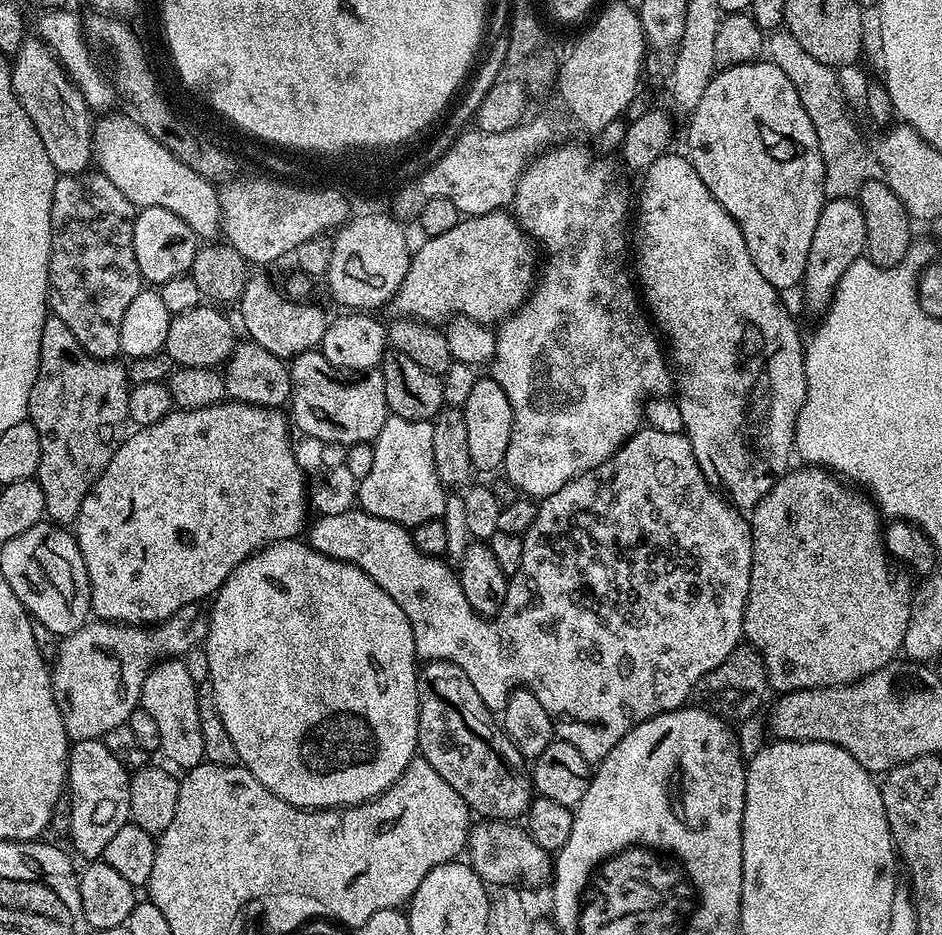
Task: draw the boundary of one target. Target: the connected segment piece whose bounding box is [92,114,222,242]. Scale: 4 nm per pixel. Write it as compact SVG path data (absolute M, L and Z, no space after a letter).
M112 114L101 115L104 117L95 121L92 130L92 158L100 173L110 178L110 182L114 182L114 186L118 186L118 190L122 190L122 194L126 194L128 201L135 204L137 209L162 206L170 210L170 214L178 214L178 218L182 218L182 222L186 222L186 226L190 226L201 241L215 241L222 232L217 185L202 178L202 174L190 170L186 162L178 162L178 158L174 158L174 154L170 154L170 150L166 150L166 146L162 146L162 142L153 138L143 124L137 122L131 115L128 115L129 117L108 115Z

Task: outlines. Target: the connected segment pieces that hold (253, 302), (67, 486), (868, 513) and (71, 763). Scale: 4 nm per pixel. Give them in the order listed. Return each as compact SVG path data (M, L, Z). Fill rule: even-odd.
M249 275L244 281L244 292L238 301L240 316L244 319L247 339L253 340L262 350L281 358L291 358L319 349L328 329L329 317L312 302L297 302L276 288L264 276Z
M44 317L40 365L30 390L27 419L38 430L40 457L34 478L42 486L46 516L61 526L75 521L86 494L129 431L130 381L127 367L120 363L86 354L62 318Z
M800 466L797 472L795 470L785 472L780 477L780 481L766 494L766 498L756 503L756 507L750 512L750 523L752 525L752 569L750 590L744 603L743 639L764 659L769 685L777 693L798 691L808 687L834 687L838 684L854 683L879 668L893 663L901 655L904 635L910 622L913 585L908 584L906 577L895 576L892 573L892 568L888 565L890 555L885 548L882 535L881 513L863 491L842 482L841 477L829 472L827 468Z
M103 739L78 741L71 745L68 753L67 795L72 798L70 810L70 843L76 847L77 857L85 856L85 861L92 862L103 857L110 838L122 830L122 826L130 820L130 772L125 768L123 759L116 756L104 745Z

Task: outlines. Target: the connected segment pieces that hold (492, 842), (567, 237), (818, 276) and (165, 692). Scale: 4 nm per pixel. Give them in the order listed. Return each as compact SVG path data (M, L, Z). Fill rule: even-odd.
M482 820L469 829L466 856L469 867L488 886L508 886L522 880L530 886L544 885L551 879L554 860L551 853L534 842L527 829L507 821Z
M568 143L553 146L538 155L535 160L531 160L525 166L524 173L521 174L520 180L516 184L516 193L510 205L516 223L541 249L544 247L549 252L549 256L548 261L545 264L543 261L542 264L542 279L529 292L528 299L511 316L499 321L498 327L495 329L495 357L490 364L491 379L496 380L502 386L502 390L506 390L506 396L510 398L512 407L512 433L502 472L521 494L533 498L543 498L562 490L562 486L569 480L575 480L583 472L589 472L594 466L608 460L613 452L641 427L642 421L645 419L646 401L651 397L659 397L661 394L667 393L674 380L669 361L666 359L665 349L662 347L661 337L654 331L653 325L642 307L641 297L638 295L637 289L636 292L632 289L632 280L628 277L627 270L624 269L624 255L627 252L629 255L630 252L630 228L629 225L628 228L624 225L628 212L626 209L620 208L620 192L612 185L612 168L604 160L595 160L582 145Z
M829 199L825 203L822 214L818 214L818 227L814 229L814 238L810 242L810 254L806 258L806 270L802 281L804 288L804 300L812 308L823 309L831 301L832 295L836 293L836 286L842 274L853 262L861 259L866 252L866 218L862 218L862 210L855 199L846 200Z
M167 658L153 664L142 686L139 707L154 718L160 739L159 751L169 760L169 765L177 764L180 770L196 768L205 763L202 750L202 730L198 718L198 685L190 678L187 663L180 658Z

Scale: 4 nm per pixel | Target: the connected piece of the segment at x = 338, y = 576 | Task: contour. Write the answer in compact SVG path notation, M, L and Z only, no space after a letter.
M300 538L277 540L276 543L267 544L259 552L254 552L252 555L247 556L225 578L224 585L215 592L212 602L212 612L209 611L207 613L208 634L202 643L206 654L206 662L208 663L207 683L214 686L214 702L218 706L218 714L222 718L222 726L226 726L230 739L234 741L234 750L238 750L238 761L243 768L250 770L250 774L254 774L254 778L258 778L258 782L262 782L262 786L266 786L266 790L270 790L275 796L282 798L295 808L351 808L354 804L365 804L367 800L372 800L375 796L381 796L406 770L406 766L418 752L418 682L416 681L418 657L414 646L412 627L406 618L406 614L402 614L402 606L398 606L398 602L394 602L394 598L390 598L390 594L386 594L386 590L379 588L361 568L356 567L355 564L348 564L344 560L330 558L326 554L314 550L311 544Z

